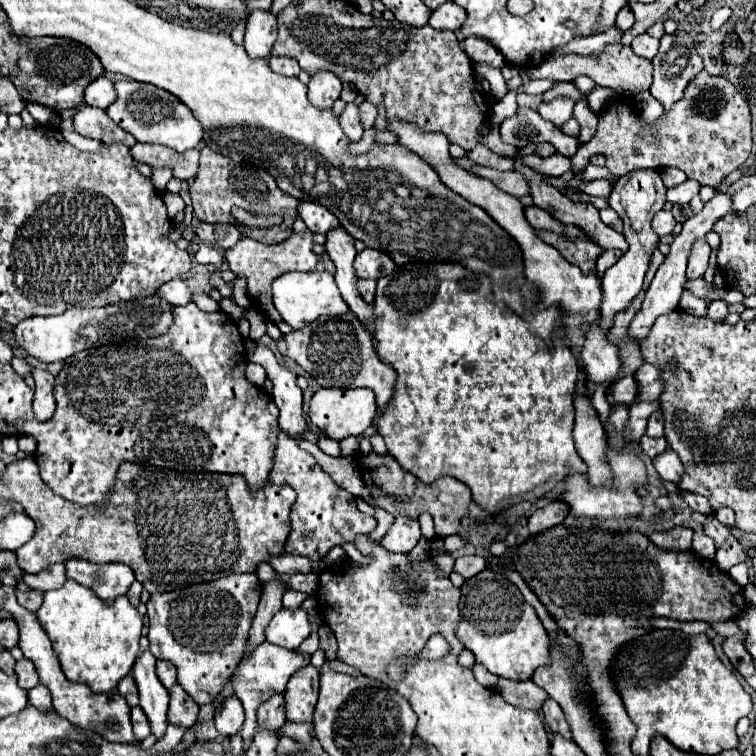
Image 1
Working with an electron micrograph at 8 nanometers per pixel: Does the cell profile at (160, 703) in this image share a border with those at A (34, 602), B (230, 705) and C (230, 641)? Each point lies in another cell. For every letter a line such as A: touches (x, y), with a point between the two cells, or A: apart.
A: apart
B: apart
C: touches (152, 653)

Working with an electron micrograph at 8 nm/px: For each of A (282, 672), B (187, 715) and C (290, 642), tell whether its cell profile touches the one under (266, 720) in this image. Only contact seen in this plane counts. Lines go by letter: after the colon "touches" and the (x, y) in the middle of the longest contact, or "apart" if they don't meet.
A: touches (263, 702)
B: apart
C: apart

